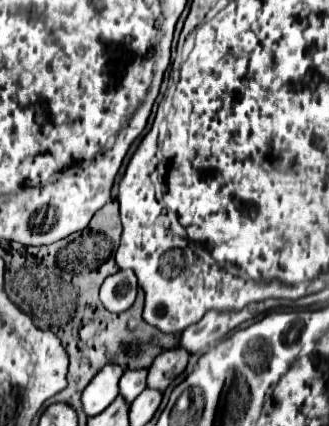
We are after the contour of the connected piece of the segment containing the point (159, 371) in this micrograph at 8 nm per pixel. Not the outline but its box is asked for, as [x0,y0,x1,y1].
[147,346,189,392]

